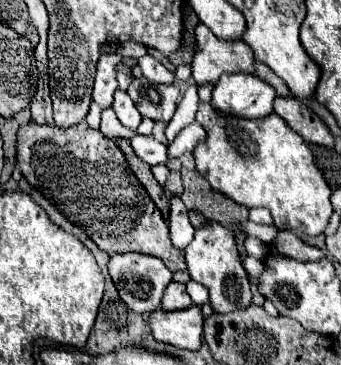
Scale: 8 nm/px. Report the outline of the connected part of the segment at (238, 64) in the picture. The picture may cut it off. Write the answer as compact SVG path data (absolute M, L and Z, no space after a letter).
M198 25L196 27L196 43L198 43L198 49L196 49L196 57L194 57L194 63L192 63L192 77L196 79L198 85L208 85L208 83L216 83L220 79L220 75L224 73L250 73L254 77L260 77L262 81L266 81L270 87L274 87L276 95L280 97L290 97L290 89L284 81L280 81L264 63L258 63L252 55L252 49L248 49L248 45L244 41L222 41L218 37L214 37L214 33L210 33L210 29L206 25Z

